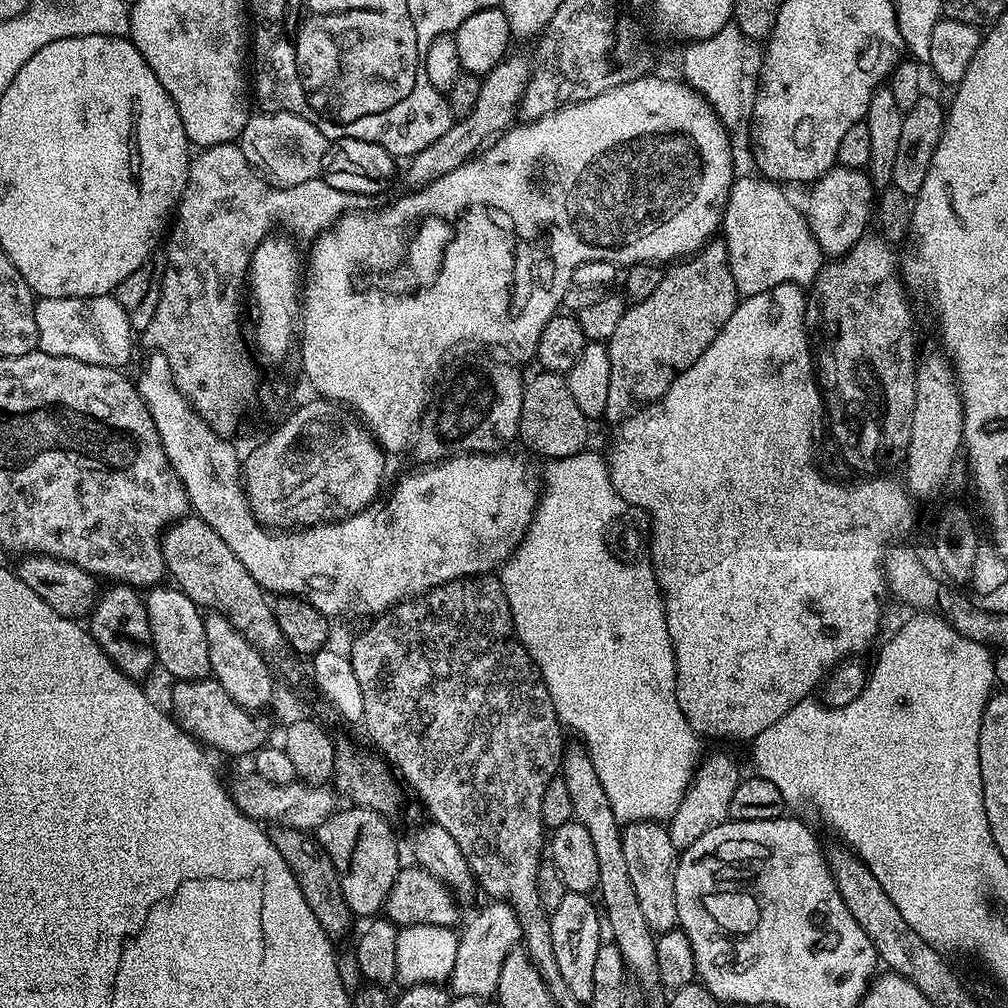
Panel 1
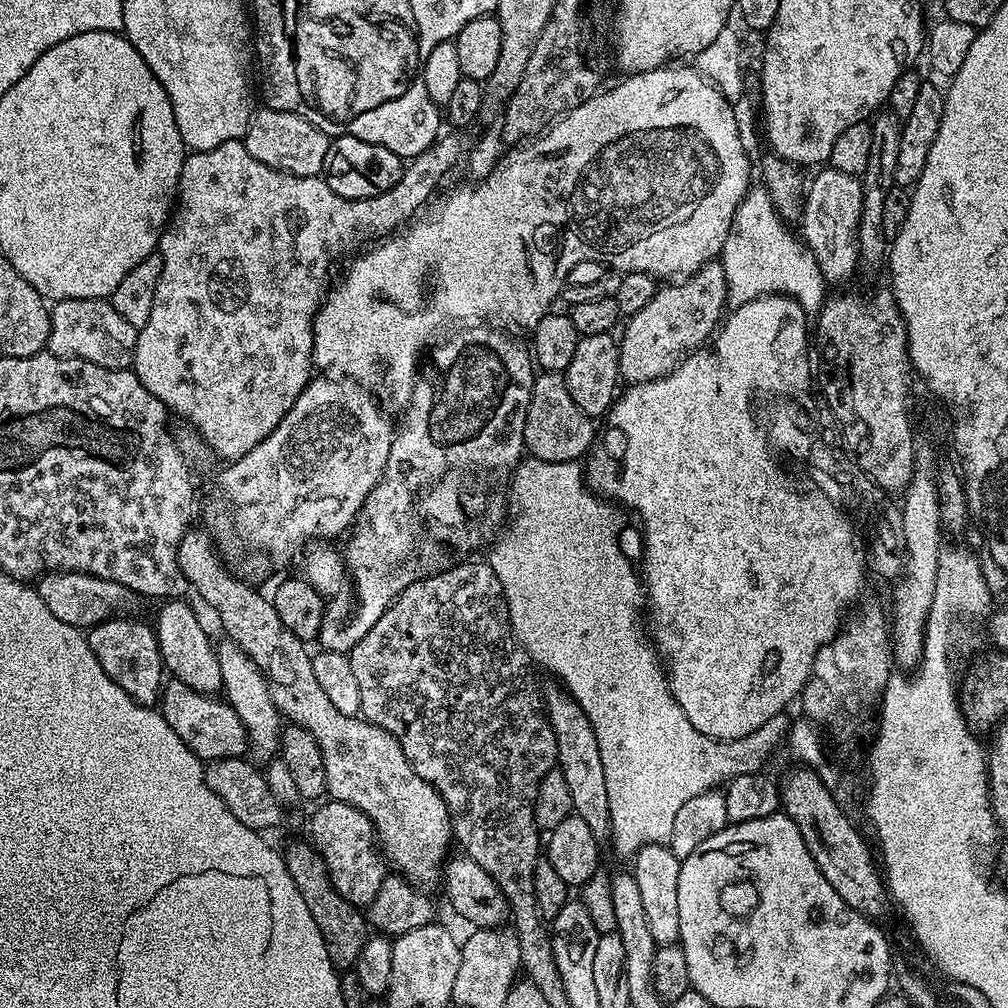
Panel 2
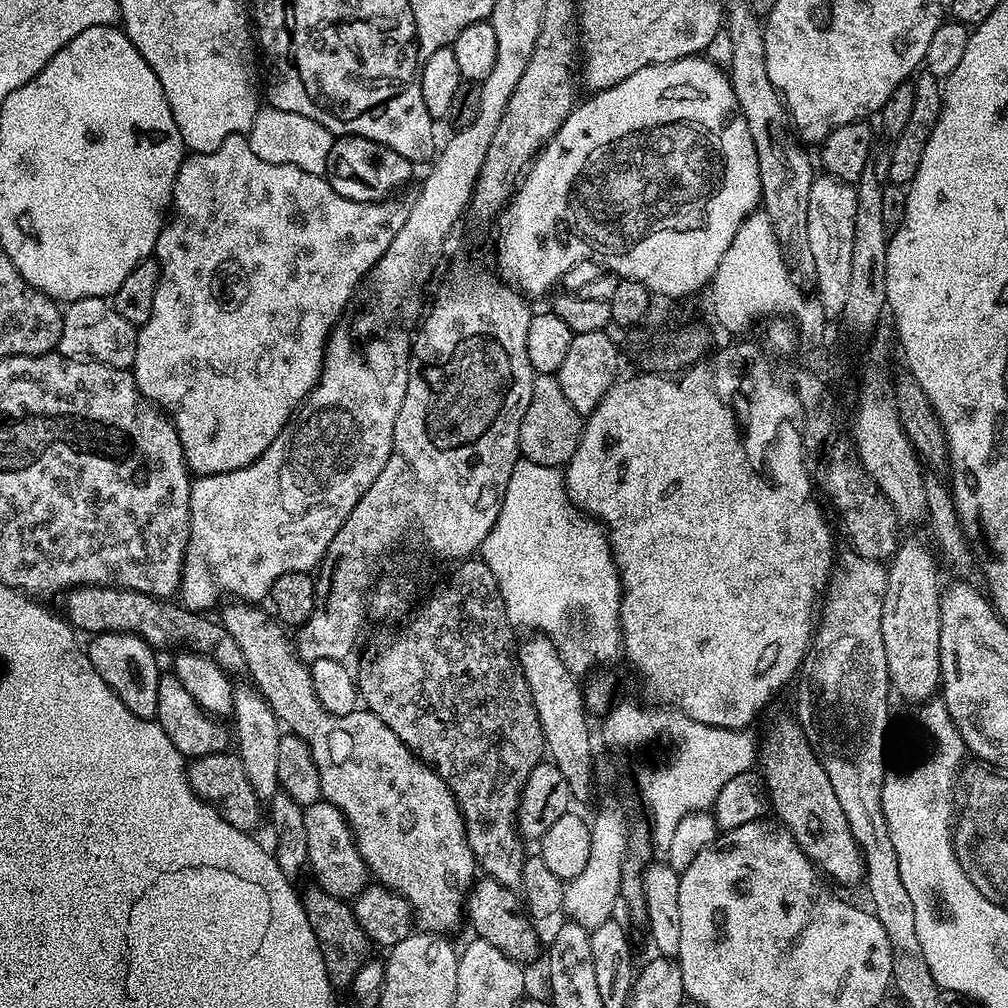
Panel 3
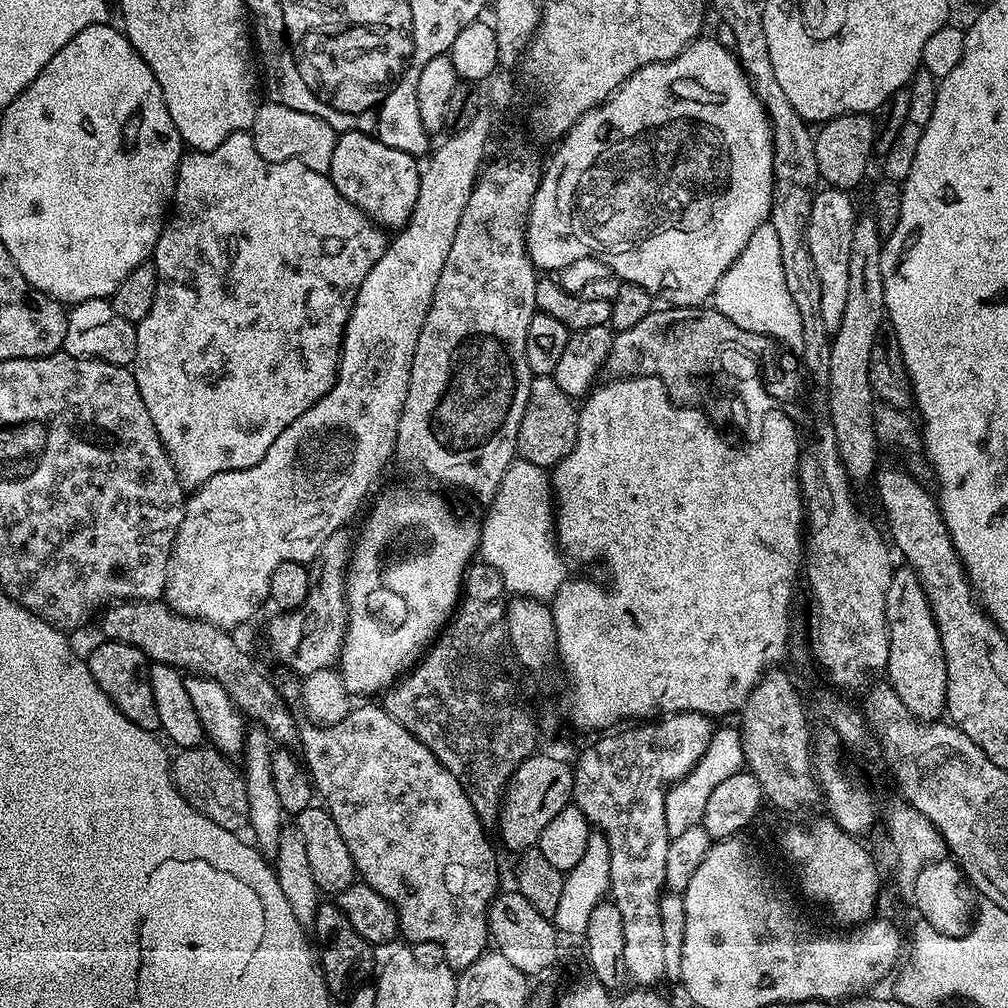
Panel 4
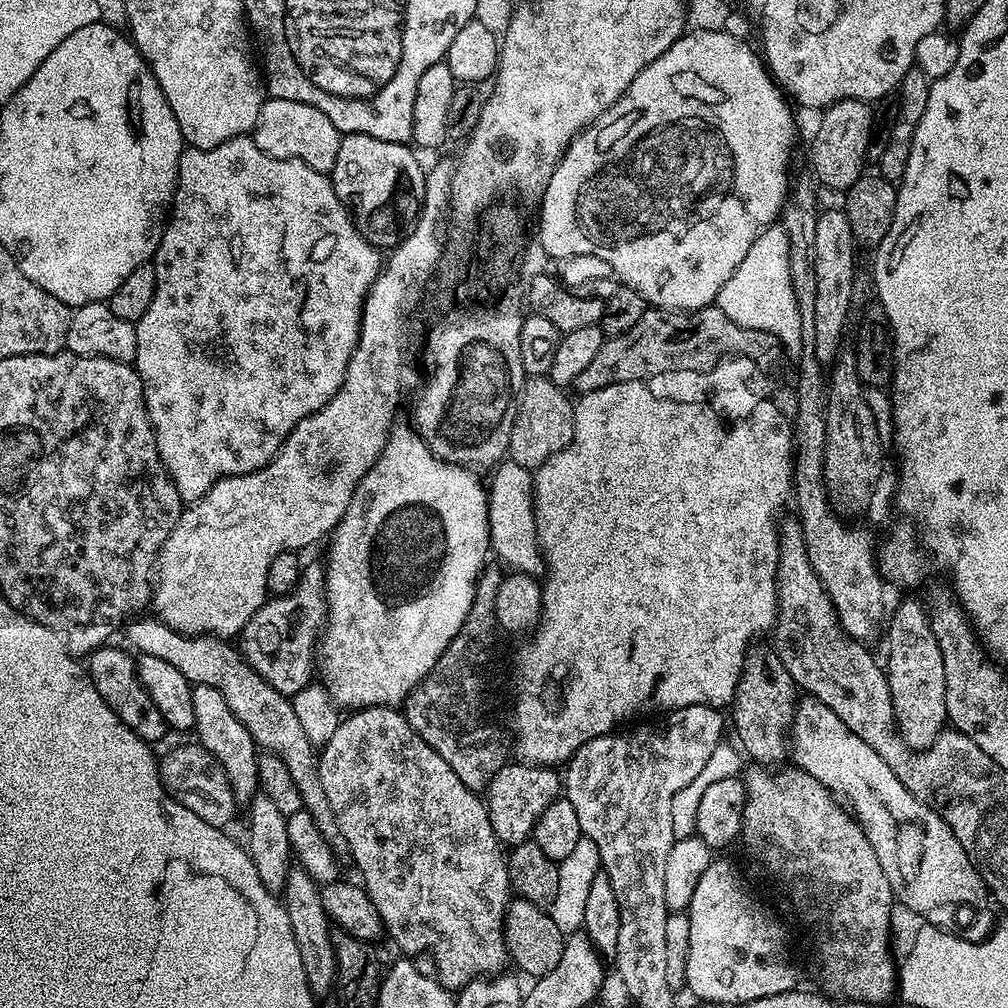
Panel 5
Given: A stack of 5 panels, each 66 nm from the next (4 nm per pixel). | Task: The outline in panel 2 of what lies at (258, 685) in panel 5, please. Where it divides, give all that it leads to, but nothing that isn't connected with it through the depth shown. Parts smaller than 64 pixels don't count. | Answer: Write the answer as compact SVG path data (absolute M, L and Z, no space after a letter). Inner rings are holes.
M45 572L35 581L34 587L54 618L66 622L66 626L81 630L98 626L114 616L131 613L128 611L138 601L137 593L131 592L126 586L85 572Z

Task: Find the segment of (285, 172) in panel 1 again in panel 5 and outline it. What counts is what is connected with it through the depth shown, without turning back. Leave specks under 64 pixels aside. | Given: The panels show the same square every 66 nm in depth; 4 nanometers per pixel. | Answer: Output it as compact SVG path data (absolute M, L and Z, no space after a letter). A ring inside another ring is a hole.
M265 99L260 117L254 129L254 139L258 150L270 154L274 158L283 160L301 160L306 162L314 170L328 174L331 173L334 162L338 162L338 146L342 134L314 106L306 102L294 102L293 100Z

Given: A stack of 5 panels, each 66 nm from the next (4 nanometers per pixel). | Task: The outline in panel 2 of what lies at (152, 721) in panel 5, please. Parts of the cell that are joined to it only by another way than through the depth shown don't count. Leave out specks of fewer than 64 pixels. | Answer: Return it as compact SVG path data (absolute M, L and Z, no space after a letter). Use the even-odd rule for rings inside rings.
M118 615L87 629L88 645L90 650L94 650L94 658L98 658L105 674L118 682L118 686L122 686L122 690L126 690L126 694L130 694L136 704L152 706L159 701L166 680L160 647L151 623L139 624L136 620L128 619L132 618Z

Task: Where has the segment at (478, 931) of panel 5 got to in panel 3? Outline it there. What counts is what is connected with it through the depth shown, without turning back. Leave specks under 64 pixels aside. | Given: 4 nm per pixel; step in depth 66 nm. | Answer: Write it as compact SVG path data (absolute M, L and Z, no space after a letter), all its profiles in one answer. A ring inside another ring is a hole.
M228 602L219 609L219 623L224 625L224 628L230 634L230 638L234 638L234 642L238 642L238 650L242 650L242 658L247 675L252 675L251 683L254 685L257 692L264 697L264 700L274 710L277 720L291 735L302 738L302 742L306 742L306 746L310 746L310 754L314 754L314 766L318 766L318 778L322 782L322 797L329 800L334 806L338 806L338 810L348 820L348 824L352 827L352 836L356 839L358 850L362 854L362 858L366 862L369 873L379 883L385 884L390 890L394 890L402 898L406 898L406 902L412 908L412 914L415 923L419 925L425 932L439 932L441 934L451 933L451 928L456 928L465 919L465 903L468 894L472 889L472 885L478 879L478 863L476 855L472 853L468 835L466 834L466 826L464 819L460 813L458 802L454 798L454 794L450 790L450 786L446 786L446 782L440 777L423 760L419 760L404 745L402 738L398 738L398 734L394 734L394 730L390 730L390 726L386 726L386 722L382 722L382 718L378 718L374 713L367 710L357 710L350 714L330 714L330 710L326 710L326 706L322 706L322 702L318 702L318 694L314 694L314 684L310 678L310 667L305 661L301 660L300 655L296 652L296 645L293 637L286 633L285 625L281 624L276 619L271 611L263 612L263 607L257 606L252 602Z

